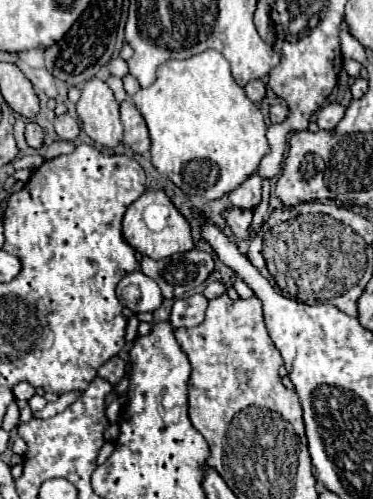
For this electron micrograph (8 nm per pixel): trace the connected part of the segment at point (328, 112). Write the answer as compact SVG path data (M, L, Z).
M328 103L328 105L324 105L324 107L318 111L316 123L318 123L320 129L332 131L342 117L344 117L344 107L338 105L338 103Z

